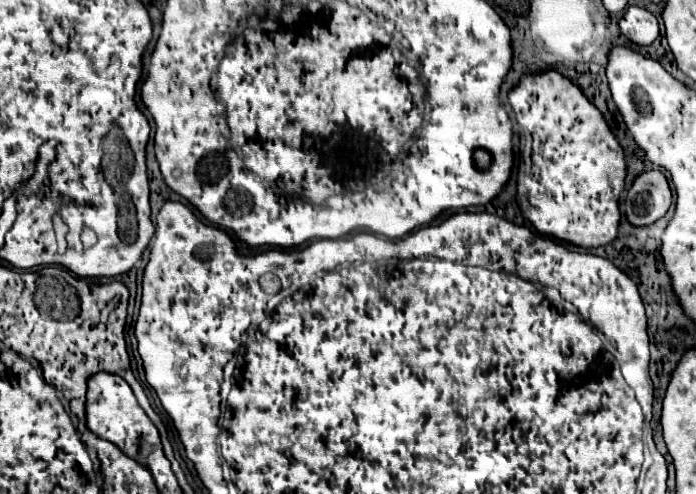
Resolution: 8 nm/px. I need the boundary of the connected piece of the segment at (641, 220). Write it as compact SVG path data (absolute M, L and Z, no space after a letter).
M651 170L635 178L625 196L621 212L633 226L641 228L659 220L669 210L669 206L671 190L667 178L659 170Z

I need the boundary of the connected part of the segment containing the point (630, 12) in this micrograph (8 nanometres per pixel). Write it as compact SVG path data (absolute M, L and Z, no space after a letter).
M629 6L625 16L619 20L619 30L625 38L639 46L649 46L659 38L657 18L639 6Z

